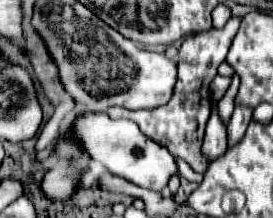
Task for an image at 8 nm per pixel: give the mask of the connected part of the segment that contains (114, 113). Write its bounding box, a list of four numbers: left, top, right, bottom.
[108,16,242,174]

